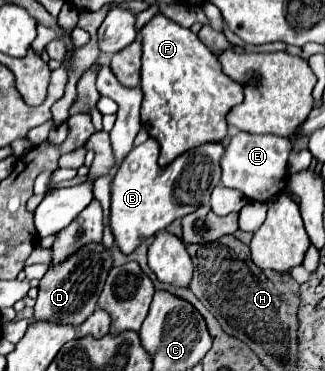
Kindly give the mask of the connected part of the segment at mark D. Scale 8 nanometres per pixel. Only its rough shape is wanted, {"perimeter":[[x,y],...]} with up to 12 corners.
{"perimeter":[[91,242],[63,262],[35,248],[25,266],[47,264],[33,322],[81,326],[113,266]]}

